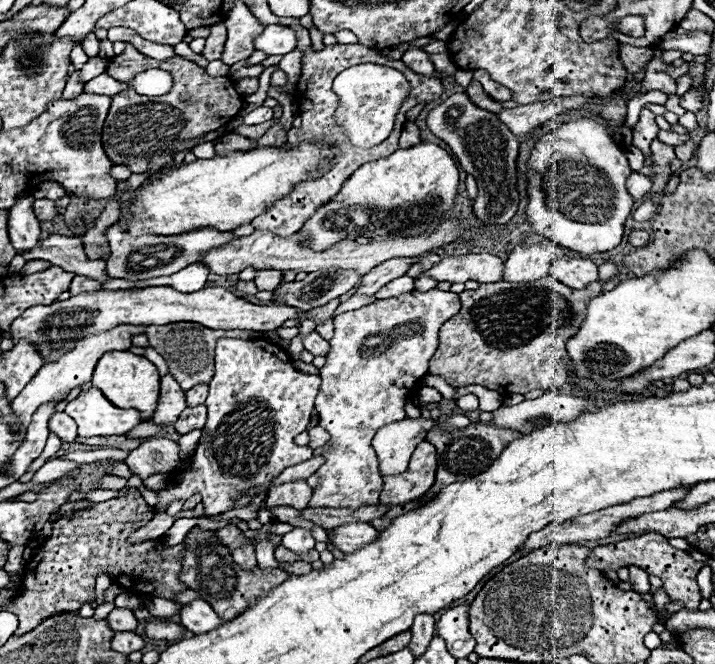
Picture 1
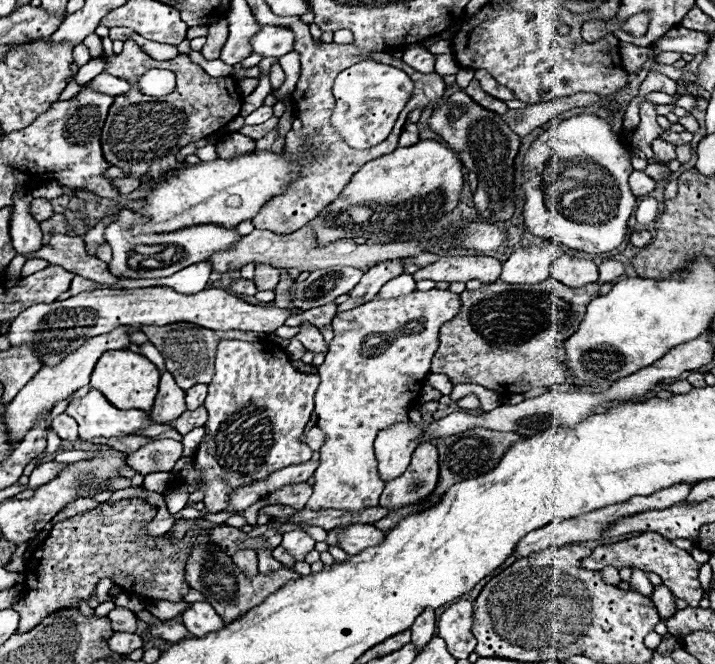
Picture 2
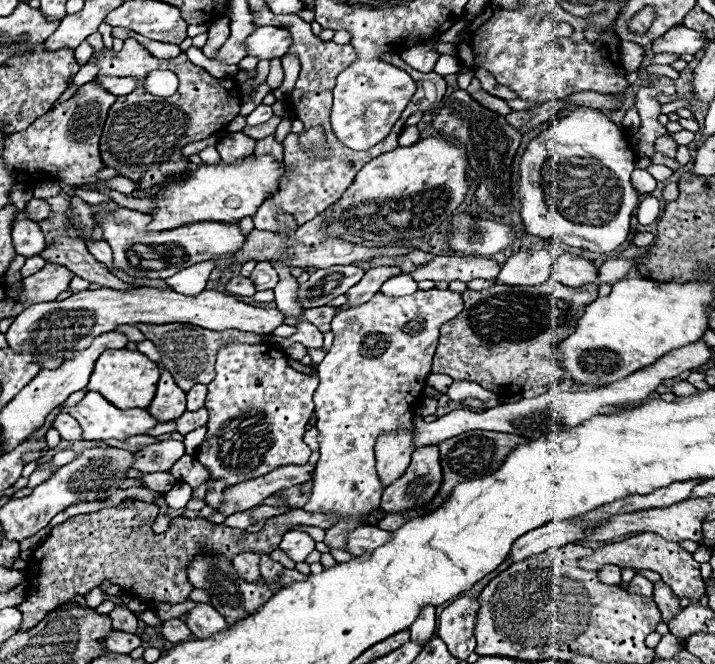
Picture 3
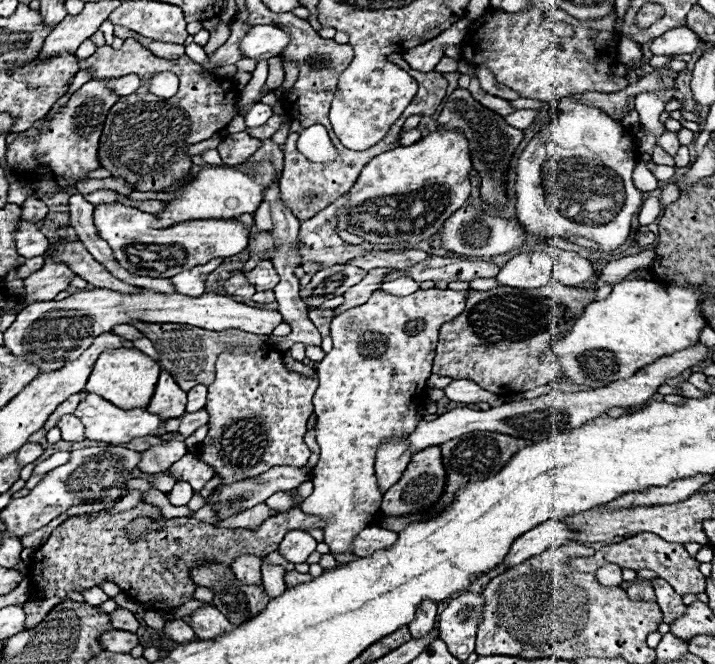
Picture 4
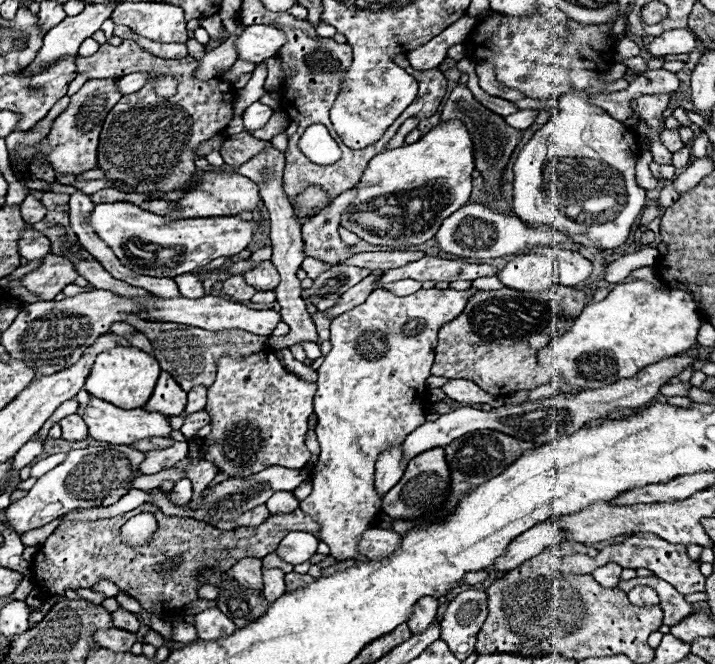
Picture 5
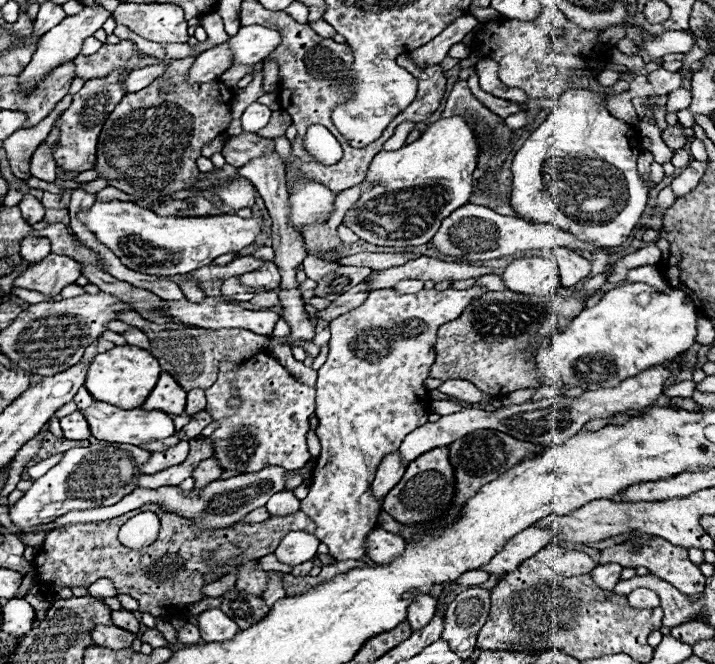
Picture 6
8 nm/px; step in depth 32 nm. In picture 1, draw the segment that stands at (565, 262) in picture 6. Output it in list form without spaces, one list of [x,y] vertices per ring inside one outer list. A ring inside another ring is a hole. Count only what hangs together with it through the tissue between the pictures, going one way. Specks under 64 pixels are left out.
[[[562,256],[552,264],[550,274],[554,274],[562,284],[570,288],[584,288],[598,280],[598,266],[592,260]]]

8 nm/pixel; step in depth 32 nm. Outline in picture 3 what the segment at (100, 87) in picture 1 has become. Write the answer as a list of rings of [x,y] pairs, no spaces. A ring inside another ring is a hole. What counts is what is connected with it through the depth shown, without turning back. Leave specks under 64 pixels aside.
[[[98,76],[96,82],[100,82],[104,86],[104,90],[108,88],[108,92],[116,94],[116,96],[126,96],[132,90],[136,90],[136,86],[140,84],[138,78],[126,76],[126,78],[114,78],[114,76]]]

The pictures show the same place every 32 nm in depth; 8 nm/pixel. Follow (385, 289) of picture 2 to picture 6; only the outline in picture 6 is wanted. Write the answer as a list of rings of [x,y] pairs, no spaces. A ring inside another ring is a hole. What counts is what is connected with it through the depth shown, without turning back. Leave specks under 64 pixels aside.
[[[406,280],[406,282],[400,282],[400,286],[396,286],[394,290],[398,290],[400,294],[414,294],[414,292],[420,292],[424,288],[424,282],[420,280]]]

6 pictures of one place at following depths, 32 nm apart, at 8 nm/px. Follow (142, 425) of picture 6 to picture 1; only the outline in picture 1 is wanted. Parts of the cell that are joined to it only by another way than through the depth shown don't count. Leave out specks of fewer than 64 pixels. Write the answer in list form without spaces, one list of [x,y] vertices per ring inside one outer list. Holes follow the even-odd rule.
[[[90,388],[86,394],[70,400],[64,412],[76,420],[82,438],[124,436],[144,422],[138,410],[112,406],[98,388]]]

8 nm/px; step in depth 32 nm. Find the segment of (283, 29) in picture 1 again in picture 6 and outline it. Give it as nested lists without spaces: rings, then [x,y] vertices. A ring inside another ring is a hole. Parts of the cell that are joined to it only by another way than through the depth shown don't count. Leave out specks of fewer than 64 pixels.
[[[258,24],[242,26],[240,32],[228,40],[228,46],[232,50],[232,66],[236,64],[252,66],[256,62],[262,62],[262,58],[268,56],[278,44],[280,34],[276,30]]]

